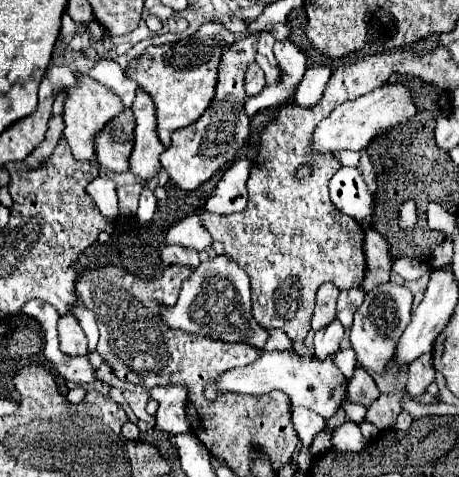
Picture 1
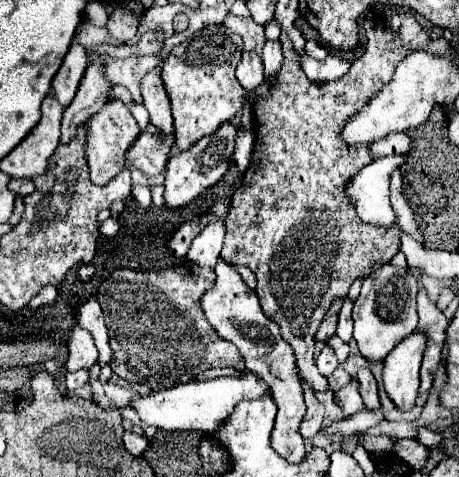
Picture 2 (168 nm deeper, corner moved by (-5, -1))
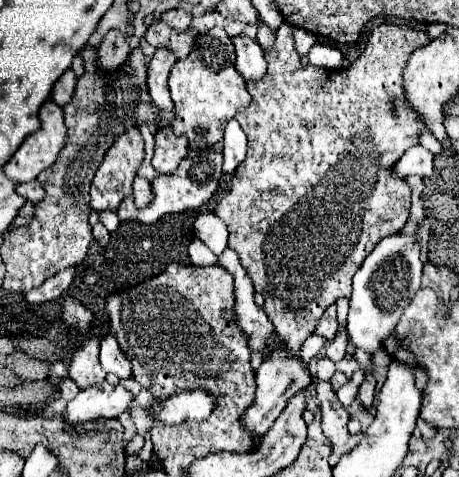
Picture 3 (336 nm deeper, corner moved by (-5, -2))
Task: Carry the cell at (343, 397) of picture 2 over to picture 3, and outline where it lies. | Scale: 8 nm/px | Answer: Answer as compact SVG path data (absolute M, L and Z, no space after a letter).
M358 369L358 371L352 375L352 381L348 381L344 387L340 387L340 389L336 391L336 395L338 395L338 399L340 399L340 403L342 403L344 407L348 407L348 405L356 399L356 393L358 393L358 387L360 387L362 379L364 379L364 371Z

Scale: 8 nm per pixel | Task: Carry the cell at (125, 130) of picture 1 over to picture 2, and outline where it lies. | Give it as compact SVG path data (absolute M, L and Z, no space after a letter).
M148 124L148 128L140 132L140 136L126 150L126 164L148 176L156 176L166 166L172 144L174 136L164 138L152 124Z

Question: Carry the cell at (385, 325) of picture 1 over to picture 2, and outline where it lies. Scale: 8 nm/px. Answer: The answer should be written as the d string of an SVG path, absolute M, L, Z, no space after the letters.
M390 262L376 266L368 278L364 278L364 286L360 296L354 302L354 340L358 342L360 354L368 362L382 362L392 348L406 338L418 326L416 314L416 278L408 268L396 268Z

